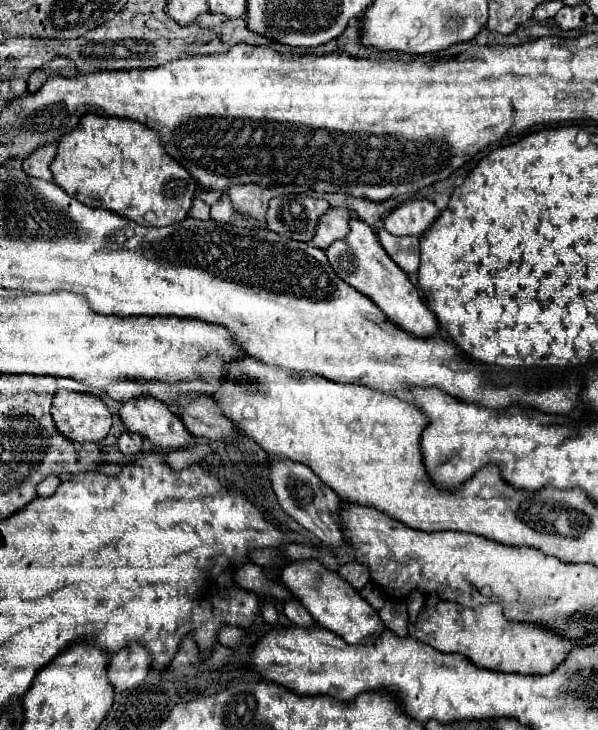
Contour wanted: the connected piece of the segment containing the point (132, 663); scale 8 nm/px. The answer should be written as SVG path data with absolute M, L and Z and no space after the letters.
M134 642L134 646L126 646L114 654L108 666L108 678L114 684L116 692L138 686L150 672L150 652L142 642Z

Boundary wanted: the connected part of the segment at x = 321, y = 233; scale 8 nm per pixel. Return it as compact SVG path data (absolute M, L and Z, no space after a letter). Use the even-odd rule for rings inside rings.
M328 208L326 214L318 218L318 230L312 238L312 244L316 248L326 250L332 242L348 234L348 220L350 220L350 214L346 208Z

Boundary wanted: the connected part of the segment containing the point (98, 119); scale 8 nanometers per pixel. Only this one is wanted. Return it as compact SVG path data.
M86 114L70 134L64 134L58 142L56 158L50 164L54 184L58 184L66 194L78 198L82 204L108 208L118 216L134 220L142 226L170 226L180 222L188 216L192 206L196 182L190 178L190 172L174 162L170 154L164 150L160 134L150 130L146 124L136 120L124 120L114 116L100 116L100 114Z

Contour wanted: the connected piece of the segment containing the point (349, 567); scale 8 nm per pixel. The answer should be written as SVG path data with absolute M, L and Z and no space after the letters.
M346 562L344 566L340 566L338 574L348 580L356 590L360 590L368 580L370 580L370 574L368 574L368 568L360 562Z

